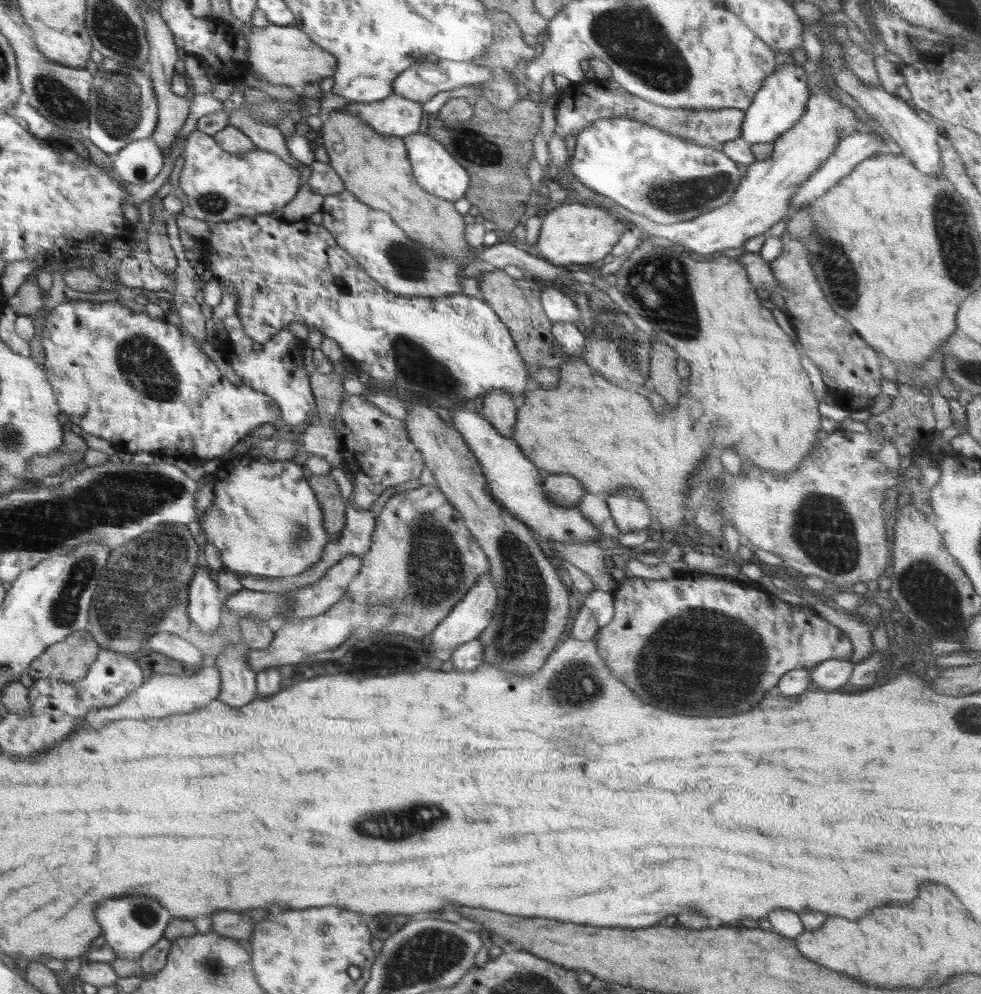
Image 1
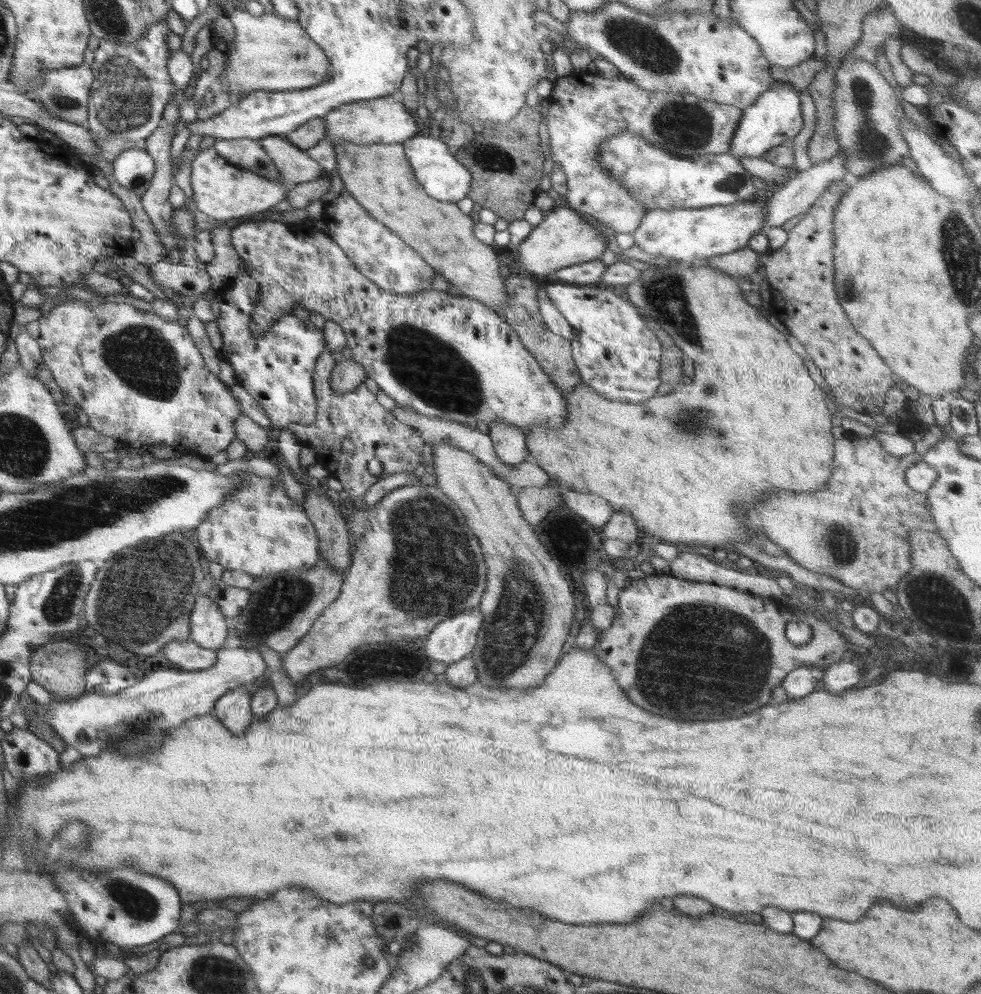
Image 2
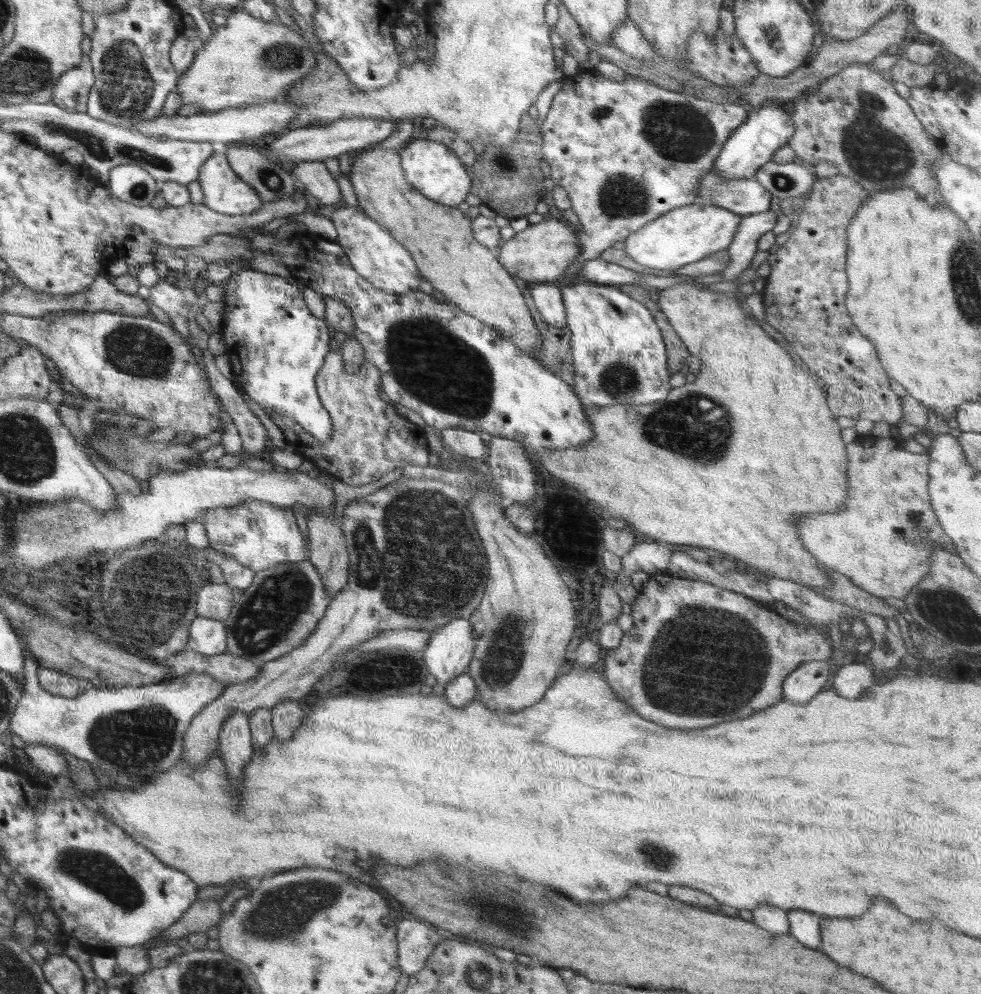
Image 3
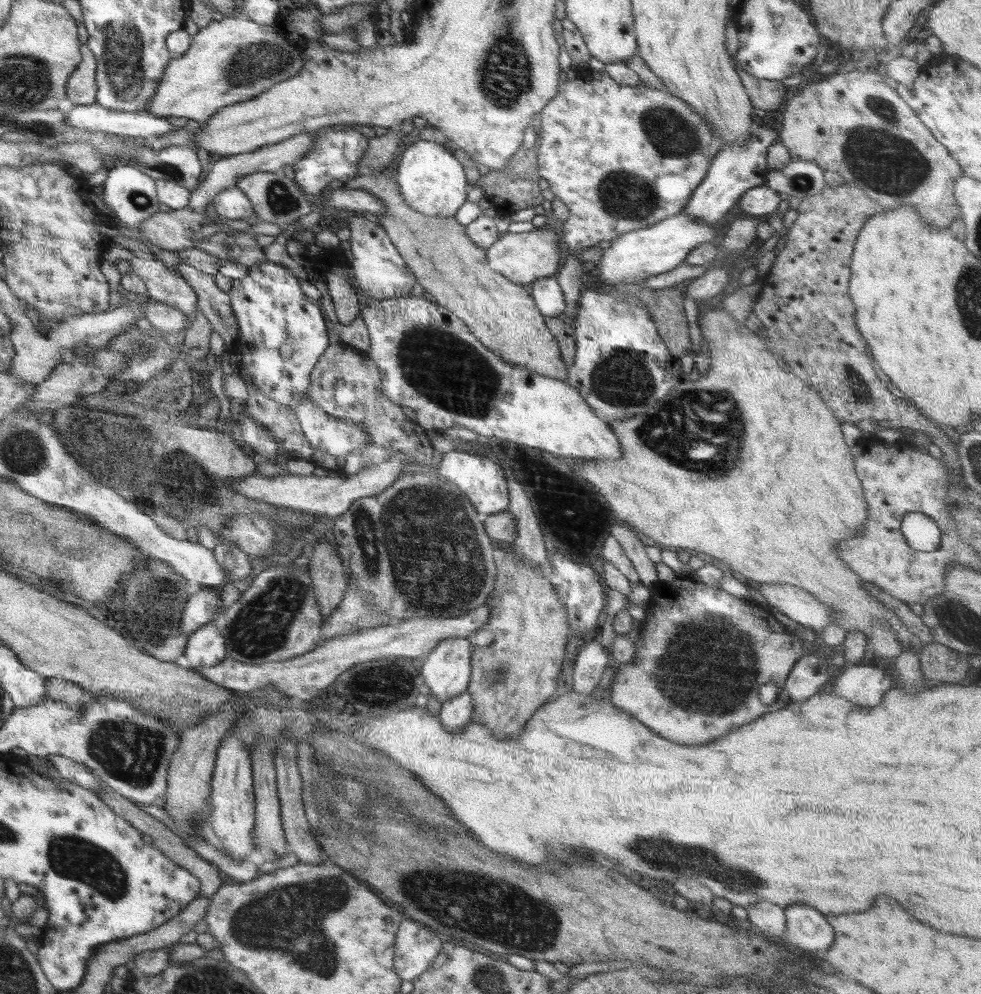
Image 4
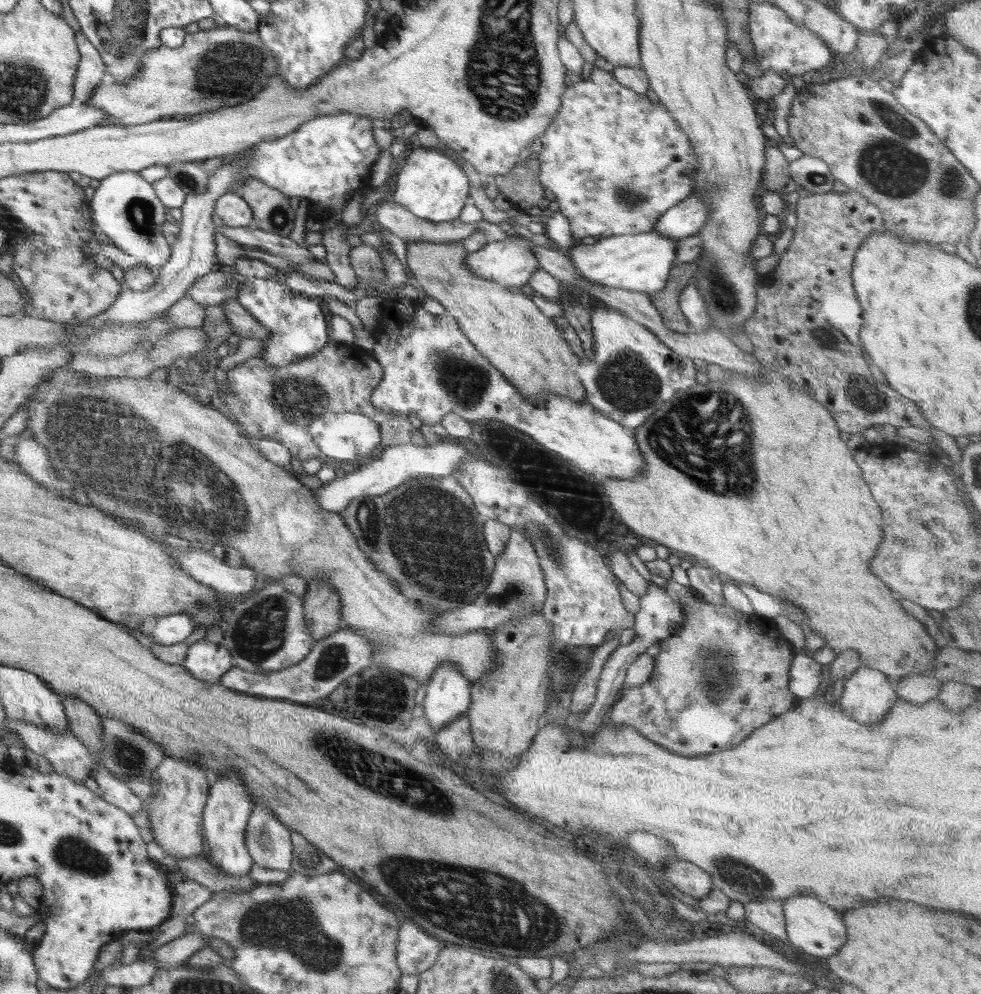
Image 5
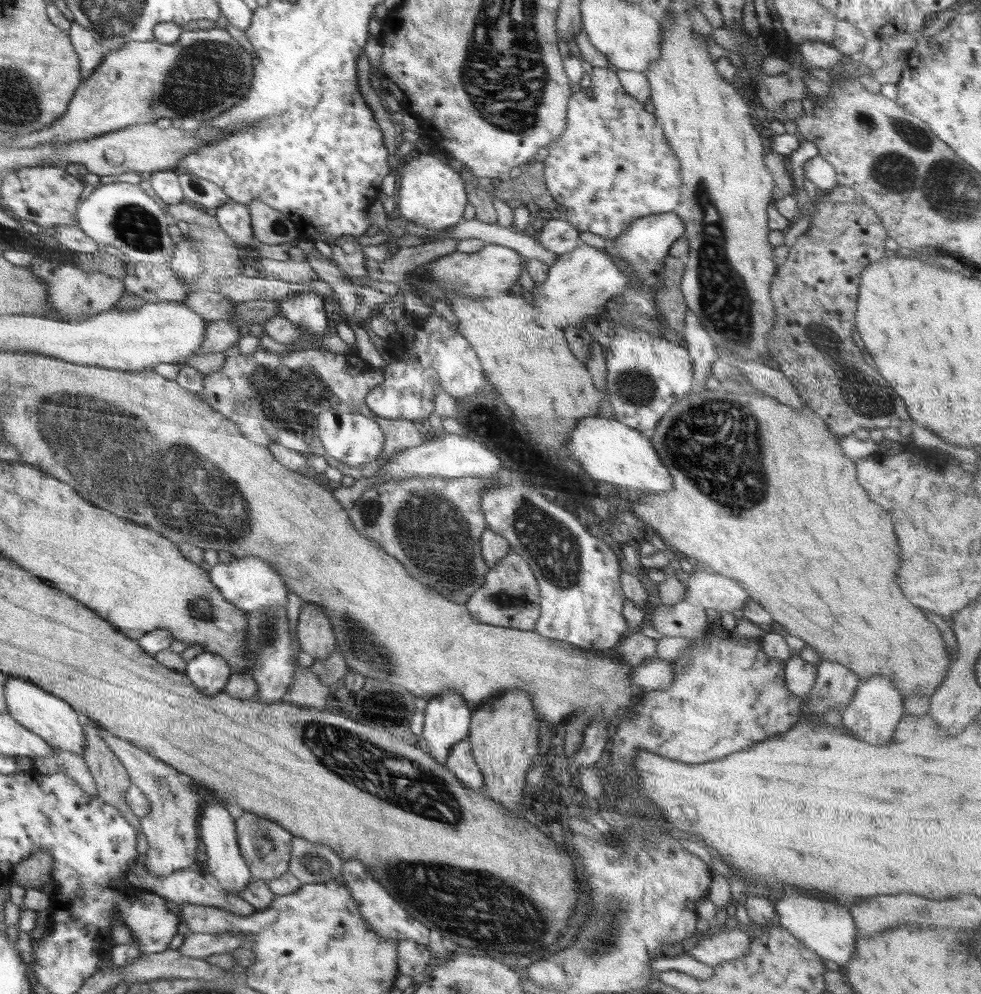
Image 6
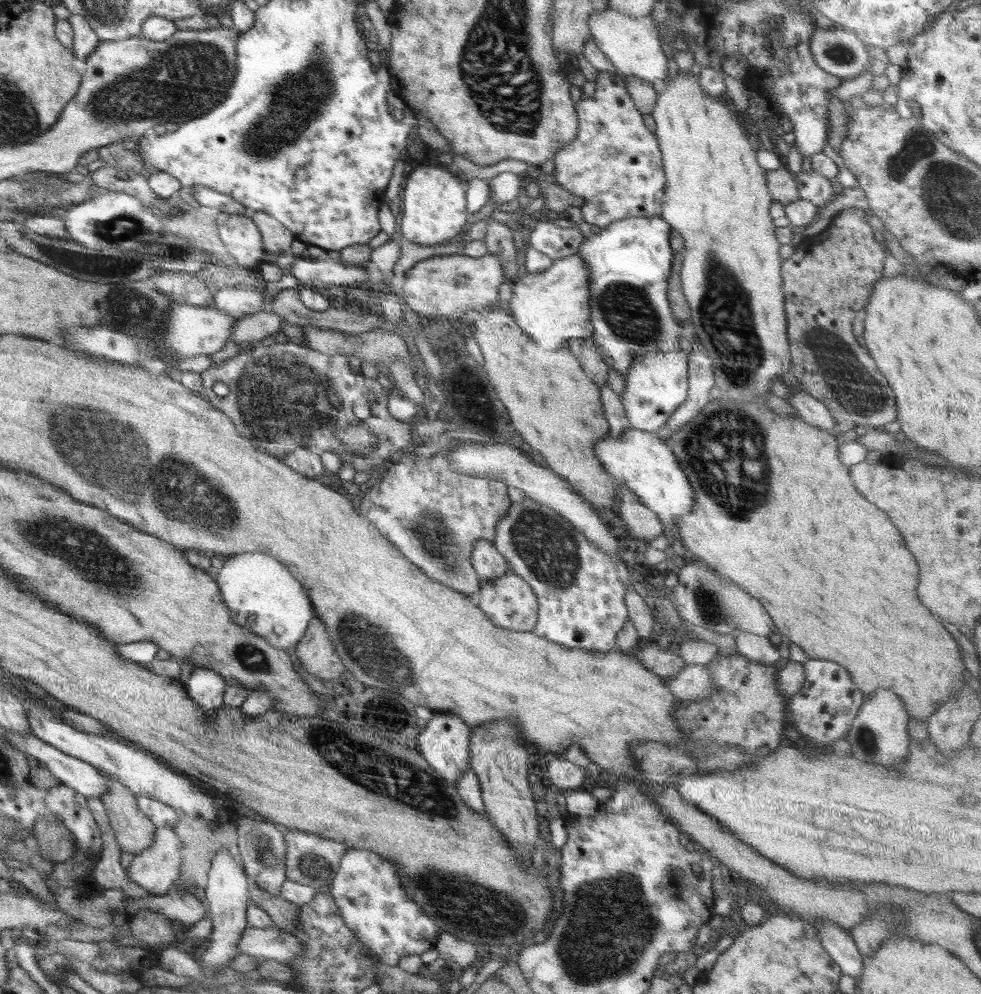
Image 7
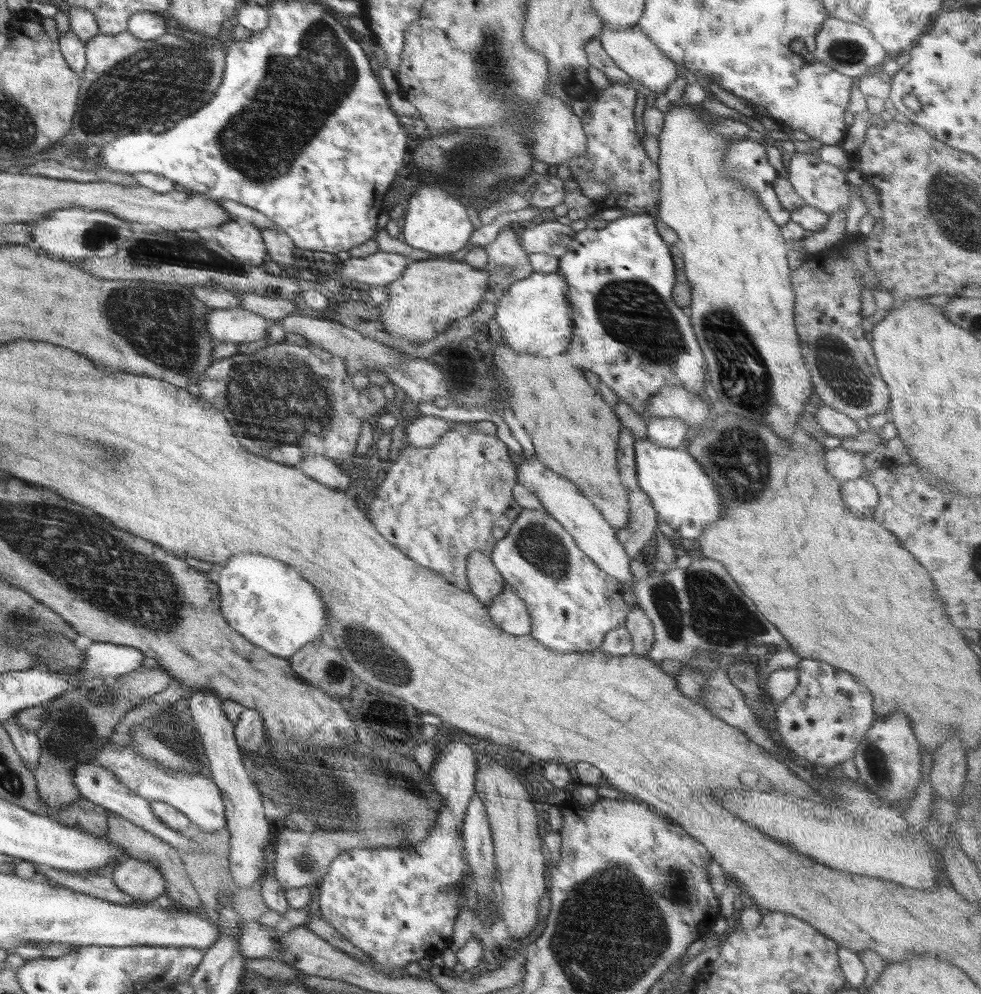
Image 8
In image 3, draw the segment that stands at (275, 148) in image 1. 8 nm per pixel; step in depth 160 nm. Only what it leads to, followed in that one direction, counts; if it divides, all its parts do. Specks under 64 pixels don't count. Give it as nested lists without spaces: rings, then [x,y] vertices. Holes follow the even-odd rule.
[[[323,161],[299,162],[288,169],[300,189],[318,198],[322,206],[338,204],[342,200],[337,182]]]

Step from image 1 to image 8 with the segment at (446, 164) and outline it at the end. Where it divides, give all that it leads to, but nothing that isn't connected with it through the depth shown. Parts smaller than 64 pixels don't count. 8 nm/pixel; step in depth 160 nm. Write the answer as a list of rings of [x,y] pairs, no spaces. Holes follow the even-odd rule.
[[[425,181],[421,185],[408,201],[402,238],[407,245],[431,252],[437,258],[451,260],[448,256],[462,250],[474,232],[474,226],[467,215],[467,207],[455,194],[442,190],[438,183]]]

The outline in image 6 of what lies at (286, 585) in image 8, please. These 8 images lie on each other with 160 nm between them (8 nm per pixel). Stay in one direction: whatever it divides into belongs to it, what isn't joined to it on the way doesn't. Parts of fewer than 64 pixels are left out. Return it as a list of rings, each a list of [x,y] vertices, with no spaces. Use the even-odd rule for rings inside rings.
[[[248,556],[248,558],[235,557],[230,562],[219,562],[211,566],[207,573],[219,593],[228,602],[242,609],[244,613],[256,609],[269,610],[272,607],[286,609],[288,586],[284,584],[283,578],[265,560],[260,560],[260,558],[254,556]]]

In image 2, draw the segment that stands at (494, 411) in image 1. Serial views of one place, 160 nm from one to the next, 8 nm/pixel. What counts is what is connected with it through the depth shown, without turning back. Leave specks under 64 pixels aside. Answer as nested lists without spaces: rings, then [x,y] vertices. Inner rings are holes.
[[[490,422],[488,435],[496,456],[507,465],[516,466],[530,458],[525,434],[517,426],[504,422]]]

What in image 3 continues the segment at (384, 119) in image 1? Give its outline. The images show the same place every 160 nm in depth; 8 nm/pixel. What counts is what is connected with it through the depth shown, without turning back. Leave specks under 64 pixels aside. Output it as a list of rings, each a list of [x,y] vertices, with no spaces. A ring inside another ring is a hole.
[[[341,118],[334,122],[317,126],[306,126],[288,130],[268,141],[268,148],[273,156],[269,159],[280,163],[282,166],[291,167],[299,162],[324,161],[330,157],[338,157],[350,150],[359,150],[365,146],[373,146],[392,136],[396,121],[367,118]]]

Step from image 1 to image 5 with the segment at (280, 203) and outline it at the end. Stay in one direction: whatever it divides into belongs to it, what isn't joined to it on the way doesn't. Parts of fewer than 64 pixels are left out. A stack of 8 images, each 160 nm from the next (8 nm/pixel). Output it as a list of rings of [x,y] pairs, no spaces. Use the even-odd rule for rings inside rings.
[[[232,192],[218,198],[214,212],[228,227],[251,226],[253,222],[253,212],[248,203],[241,195]]]

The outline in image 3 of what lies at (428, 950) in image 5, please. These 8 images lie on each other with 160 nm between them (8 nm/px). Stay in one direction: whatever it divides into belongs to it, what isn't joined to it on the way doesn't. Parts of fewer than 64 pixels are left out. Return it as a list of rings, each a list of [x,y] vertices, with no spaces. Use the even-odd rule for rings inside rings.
[[[411,916],[399,922],[397,928],[397,953],[401,972],[407,976],[416,974],[425,965],[432,951],[448,934],[438,928],[420,922]]]

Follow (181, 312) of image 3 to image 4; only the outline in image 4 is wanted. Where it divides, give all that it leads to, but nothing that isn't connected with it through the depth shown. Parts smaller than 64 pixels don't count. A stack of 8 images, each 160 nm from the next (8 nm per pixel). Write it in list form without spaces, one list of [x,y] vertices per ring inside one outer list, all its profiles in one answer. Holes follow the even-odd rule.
[[[140,257],[128,259],[134,274],[145,282],[145,293],[158,303],[169,304],[182,312],[194,314],[197,296],[194,289],[176,271],[166,267],[159,260],[146,260]]]

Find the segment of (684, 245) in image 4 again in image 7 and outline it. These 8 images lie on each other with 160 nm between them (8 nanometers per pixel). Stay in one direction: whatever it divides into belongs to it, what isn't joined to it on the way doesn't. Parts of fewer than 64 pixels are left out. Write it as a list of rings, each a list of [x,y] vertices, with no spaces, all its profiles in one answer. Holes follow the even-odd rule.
[[[578,254],[553,259],[552,266],[538,274],[523,273],[512,283],[512,298],[505,303],[518,326],[546,350],[567,346],[571,338],[592,336],[590,322],[590,267]]]

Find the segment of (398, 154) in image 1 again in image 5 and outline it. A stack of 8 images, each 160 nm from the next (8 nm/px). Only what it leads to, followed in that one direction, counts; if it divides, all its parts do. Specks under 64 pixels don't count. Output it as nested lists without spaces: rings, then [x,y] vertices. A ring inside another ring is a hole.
[[[416,241],[405,245],[406,264],[422,286],[423,292],[429,298],[440,302],[446,312],[457,320],[460,330],[470,339],[476,350],[486,357],[494,368],[500,370],[506,380],[510,380],[510,384],[516,386],[521,398],[532,403],[546,400],[548,396],[556,394],[572,402],[586,403],[586,391],[577,375],[582,358],[571,351],[563,334],[553,323],[553,319],[539,311],[532,299],[524,295],[521,290],[477,277],[477,274],[474,274],[465,263],[469,252],[464,248],[463,241]]]

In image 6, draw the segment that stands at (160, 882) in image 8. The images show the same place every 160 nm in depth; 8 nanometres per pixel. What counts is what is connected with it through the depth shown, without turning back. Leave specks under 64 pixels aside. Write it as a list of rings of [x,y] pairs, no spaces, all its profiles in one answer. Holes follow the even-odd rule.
[[[99,725],[97,727],[101,737],[125,765],[131,782],[150,803],[151,811],[141,818],[142,834],[146,836],[149,846],[143,860],[148,874],[168,876],[177,873],[178,870],[190,868],[197,860],[200,839],[196,830],[196,810],[201,799],[193,787],[195,782],[158,757],[118,738],[110,731],[101,729]]]

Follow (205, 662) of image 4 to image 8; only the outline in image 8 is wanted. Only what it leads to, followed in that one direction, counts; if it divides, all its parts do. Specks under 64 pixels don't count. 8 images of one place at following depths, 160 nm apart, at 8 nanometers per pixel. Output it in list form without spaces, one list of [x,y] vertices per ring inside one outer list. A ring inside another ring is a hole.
[[[200,689],[187,696],[190,714],[196,724],[196,730],[202,738],[204,754],[210,762],[209,776],[220,789],[225,815],[227,818],[226,828],[231,834],[231,849],[228,870],[235,886],[243,889],[252,887],[254,882],[262,878],[262,872],[266,870],[264,847],[268,846],[270,825],[264,813],[262,794],[248,775],[244,767],[244,756],[235,737],[235,723],[233,723],[223,711],[221,698],[210,689]]]

